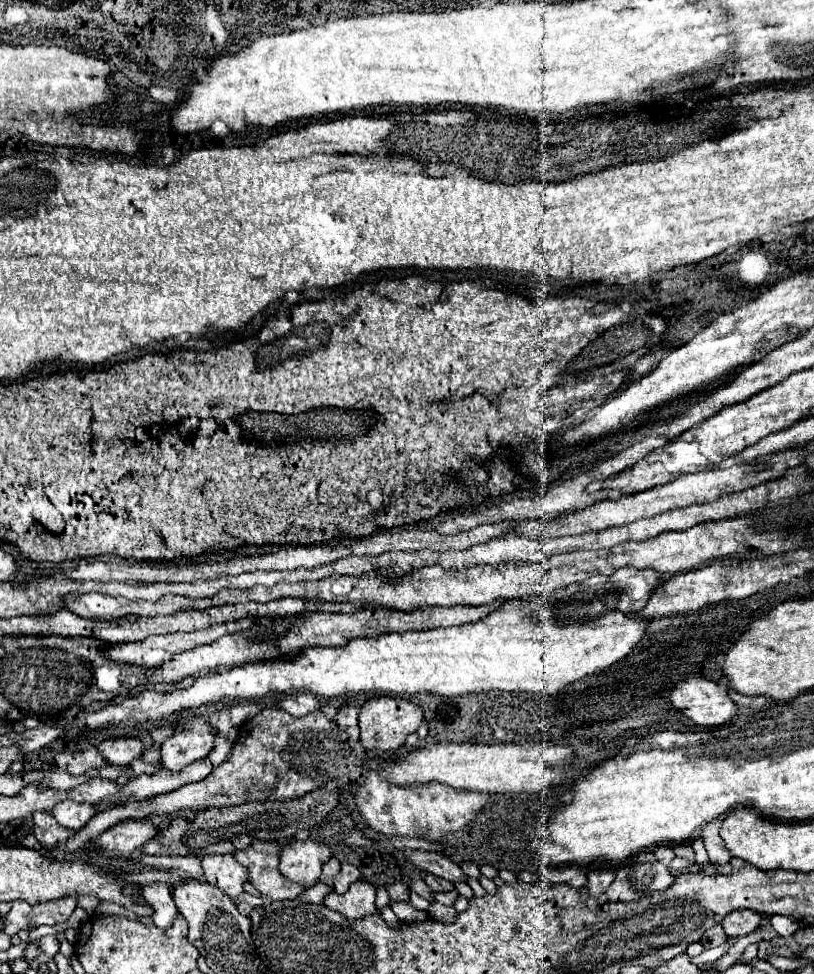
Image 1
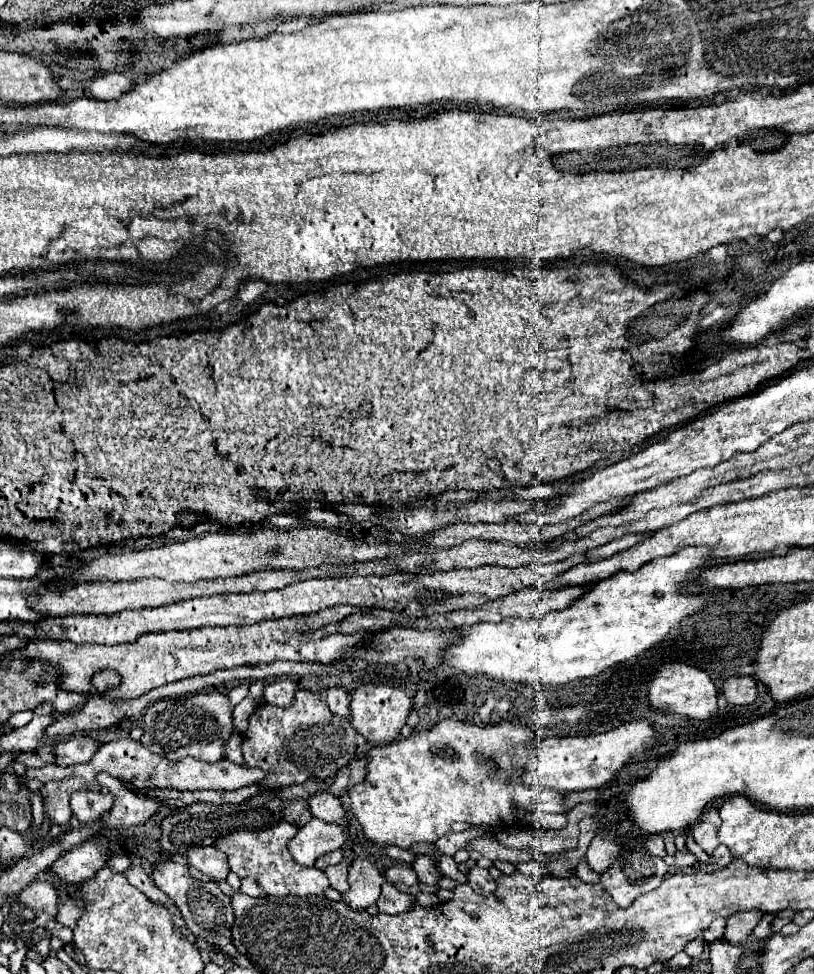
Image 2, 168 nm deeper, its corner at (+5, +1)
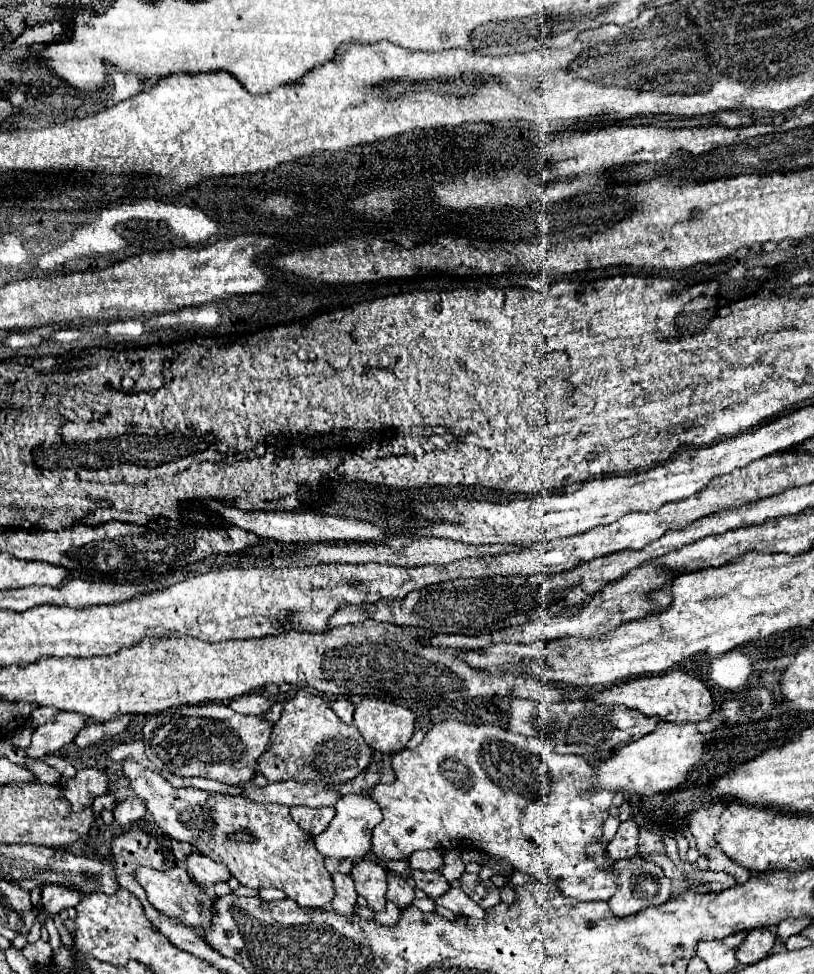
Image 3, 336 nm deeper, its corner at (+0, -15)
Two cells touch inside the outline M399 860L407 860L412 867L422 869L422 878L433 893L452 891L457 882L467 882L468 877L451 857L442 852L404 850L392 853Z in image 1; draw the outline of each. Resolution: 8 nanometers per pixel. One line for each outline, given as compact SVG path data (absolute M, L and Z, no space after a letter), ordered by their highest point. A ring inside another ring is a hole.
M404 850L392 853L399 860L407 860L412 867L422 869L422 874L431 874L449 883L467 882L468 877L464 871L455 863L451 857L445 856L442 852L428 852L422 850Z
M431 874L422 875L423 881L432 889L433 893L446 893L452 891L454 888L453 883L449 883L447 879L442 879L438 876Z

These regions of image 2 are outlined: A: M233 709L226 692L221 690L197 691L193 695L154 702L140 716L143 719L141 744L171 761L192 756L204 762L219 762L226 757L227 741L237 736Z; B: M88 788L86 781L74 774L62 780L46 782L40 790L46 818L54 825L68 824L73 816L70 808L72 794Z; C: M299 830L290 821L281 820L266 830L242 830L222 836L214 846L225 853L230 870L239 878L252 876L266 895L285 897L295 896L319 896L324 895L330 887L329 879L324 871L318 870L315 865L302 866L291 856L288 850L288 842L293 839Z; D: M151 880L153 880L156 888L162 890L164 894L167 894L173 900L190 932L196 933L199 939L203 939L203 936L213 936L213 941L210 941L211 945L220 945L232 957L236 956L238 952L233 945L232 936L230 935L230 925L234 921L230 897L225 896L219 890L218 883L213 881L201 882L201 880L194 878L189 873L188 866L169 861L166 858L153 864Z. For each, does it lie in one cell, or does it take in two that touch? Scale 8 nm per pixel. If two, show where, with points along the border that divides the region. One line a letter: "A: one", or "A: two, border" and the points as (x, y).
A: one
B: one
C: one
D: one

